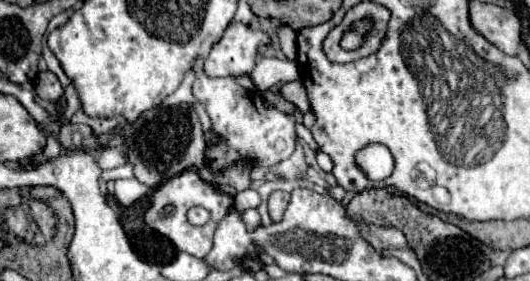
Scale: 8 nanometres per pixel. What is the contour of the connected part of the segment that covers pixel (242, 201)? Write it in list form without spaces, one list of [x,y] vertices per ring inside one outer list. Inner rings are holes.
[[[245,189],[245,191],[237,193],[237,197],[235,197],[235,207],[237,207],[239,211],[245,211],[247,207],[257,207],[259,201],[261,201],[261,199],[259,199],[257,191],[253,191],[253,189]]]

